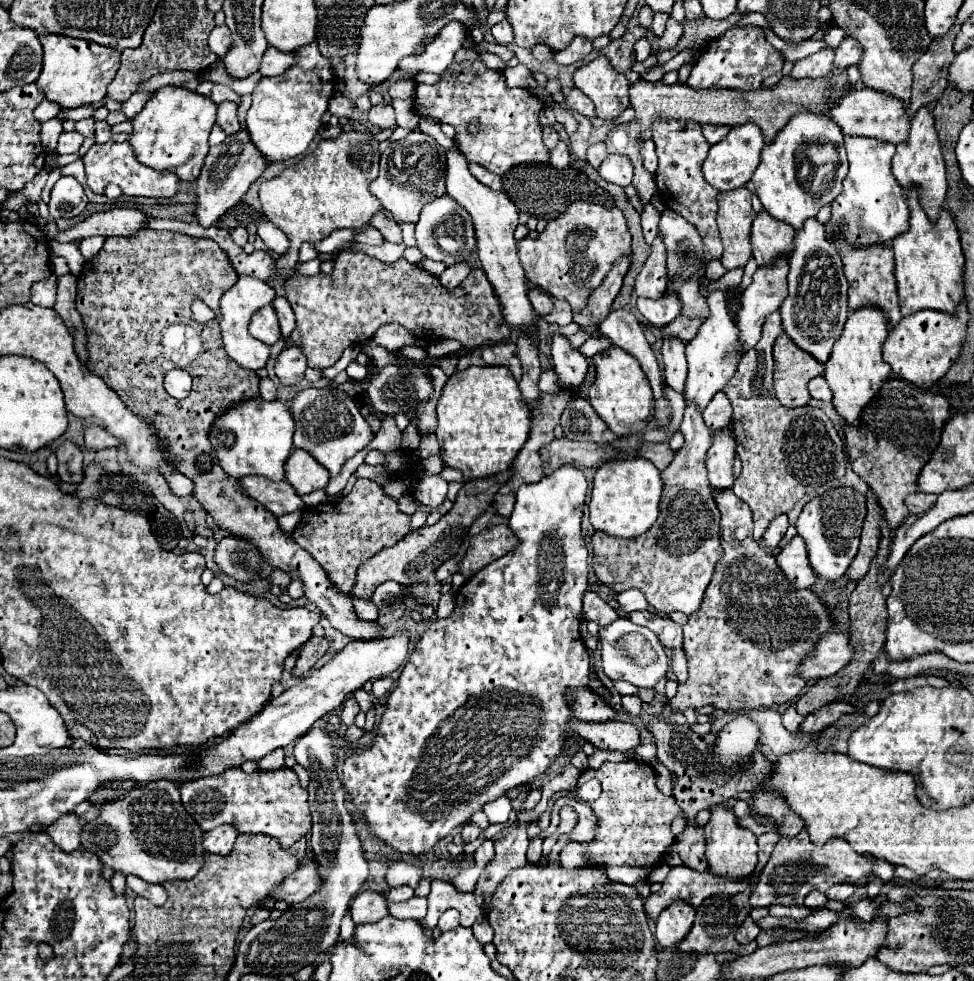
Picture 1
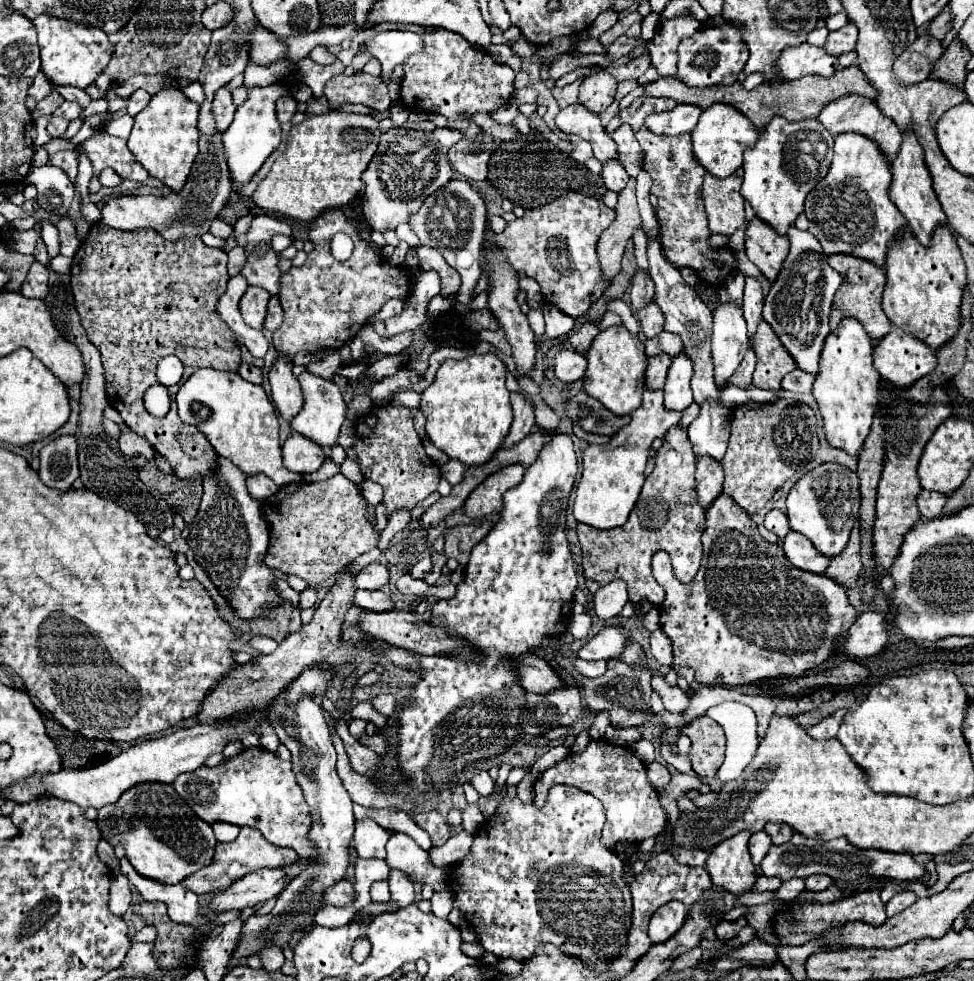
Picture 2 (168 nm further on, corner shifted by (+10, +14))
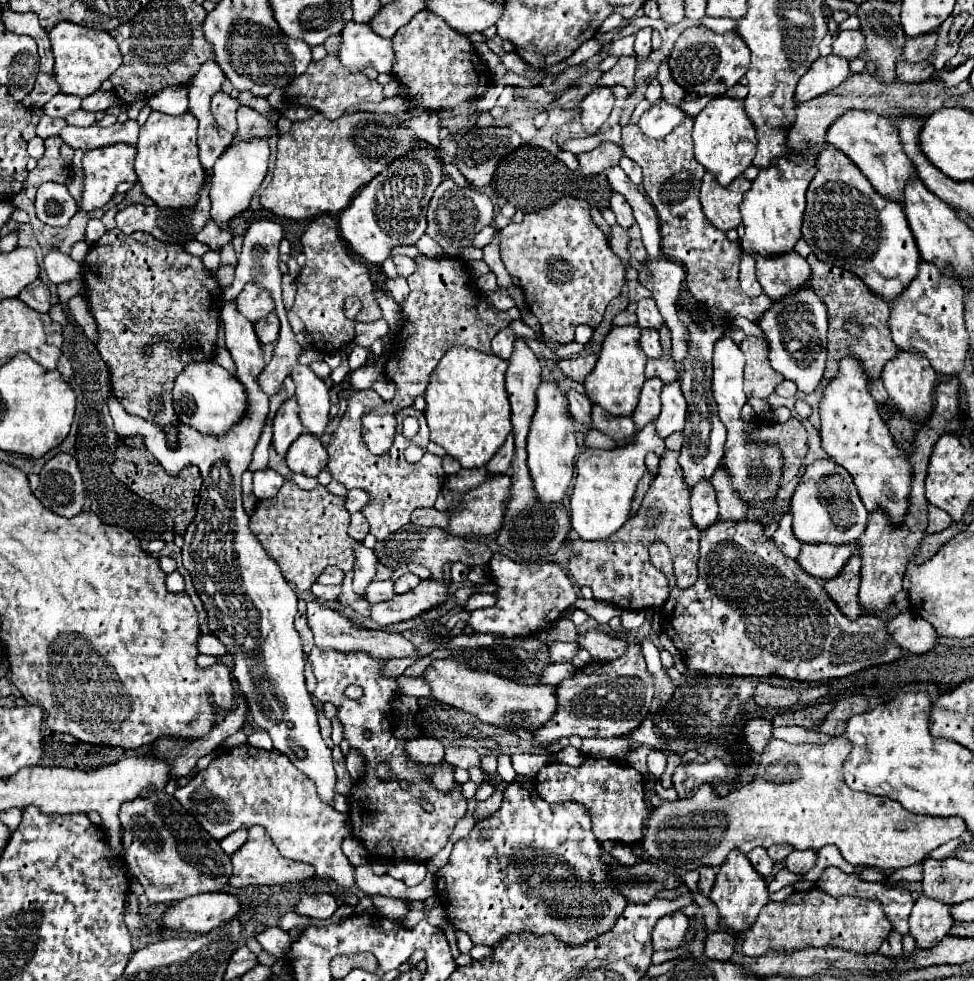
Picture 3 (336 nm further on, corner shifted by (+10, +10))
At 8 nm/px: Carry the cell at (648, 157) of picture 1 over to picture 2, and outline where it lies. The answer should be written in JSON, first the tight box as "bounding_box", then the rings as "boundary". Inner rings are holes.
{"bounding_box":[610,124,644,178],"boundary":[[[622,124],[610,138],[618,144],[618,160],[624,164],[628,176],[632,178],[638,176],[638,170],[642,170],[642,164],[644,164],[644,154],[630,126]]]}

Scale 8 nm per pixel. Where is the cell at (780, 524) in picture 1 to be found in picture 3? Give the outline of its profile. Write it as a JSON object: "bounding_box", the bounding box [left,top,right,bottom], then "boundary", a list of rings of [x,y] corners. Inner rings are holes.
{"bounding_box":[774,514,802,560],"boundary":[[[784,514],[784,516],[782,516],[780,526],[778,526],[776,534],[774,534],[774,542],[776,542],[776,546],[778,546],[788,558],[792,558],[792,560],[798,558],[800,548],[802,548],[802,542],[800,542],[800,540],[794,536],[794,532],[792,532],[792,516],[790,516],[790,514]]]}

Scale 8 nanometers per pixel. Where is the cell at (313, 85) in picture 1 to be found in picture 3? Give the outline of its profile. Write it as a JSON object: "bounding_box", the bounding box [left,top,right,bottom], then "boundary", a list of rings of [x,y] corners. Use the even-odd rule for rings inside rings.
{"bounding_box":[210,138,270,228],"boundary":[[[234,138],[230,148],[226,148],[222,158],[218,158],[218,162],[212,168],[212,182],[210,182],[210,202],[212,202],[210,218],[220,228],[226,228],[234,216],[248,210],[254,192],[260,188],[266,176],[268,156],[270,150],[266,138],[254,138],[252,142],[242,142],[240,138]]]}

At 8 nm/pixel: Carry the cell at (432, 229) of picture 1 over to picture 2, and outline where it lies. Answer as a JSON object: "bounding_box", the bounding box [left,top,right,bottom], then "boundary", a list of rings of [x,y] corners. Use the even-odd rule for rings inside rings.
{"bounding_box":[410,180,486,304],"boundary":[[[450,180],[442,190],[436,190],[422,202],[420,210],[410,216],[410,228],[420,238],[422,246],[436,248],[446,262],[458,270],[462,276],[462,288],[458,292],[458,302],[468,304],[474,296],[474,286],[482,274],[480,270],[480,252],[486,230],[486,200],[464,180]]]}

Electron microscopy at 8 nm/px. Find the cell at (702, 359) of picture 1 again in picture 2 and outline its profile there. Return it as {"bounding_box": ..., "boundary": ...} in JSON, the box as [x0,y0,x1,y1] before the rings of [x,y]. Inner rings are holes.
{"bounding_box":[664,350,694,410],"boundary":[[[682,350],[678,356],[674,356],[664,386],[664,406],[668,410],[686,410],[692,404],[692,390],[690,390],[692,374],[694,362]]]}

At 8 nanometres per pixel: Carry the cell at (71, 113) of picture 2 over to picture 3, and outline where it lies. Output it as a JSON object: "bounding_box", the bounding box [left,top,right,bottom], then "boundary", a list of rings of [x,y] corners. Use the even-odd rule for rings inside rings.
{"bounding_box":[42,94,80,118],"boundary":[[[56,94],[50,102],[46,102],[46,106],[42,108],[44,114],[48,116],[56,116],[56,118],[66,118],[70,112],[76,112],[80,108],[80,98],[78,96],[70,96],[70,94]]]}

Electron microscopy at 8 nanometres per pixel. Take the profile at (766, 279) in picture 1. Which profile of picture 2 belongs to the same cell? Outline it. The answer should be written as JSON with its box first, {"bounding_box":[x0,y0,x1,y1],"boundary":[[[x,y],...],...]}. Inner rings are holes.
{"bounding_box":[712,302,748,386],"boundary":[[[736,302],[720,304],[714,310],[714,330],[712,330],[712,362],[714,380],[724,386],[732,372],[742,362],[748,350],[746,320],[742,318],[742,306]]]}

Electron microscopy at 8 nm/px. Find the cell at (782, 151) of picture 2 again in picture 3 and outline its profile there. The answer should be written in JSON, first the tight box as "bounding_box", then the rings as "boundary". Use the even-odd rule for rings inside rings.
{"bounding_box":[740,152,816,258],"boundary":[[[794,152],[794,158],[778,158],[770,168],[762,168],[752,188],[744,194],[740,212],[746,234],[742,238],[742,250],[756,252],[764,258],[780,256],[794,250],[802,232],[802,214],[806,202],[806,188],[816,174],[816,152]]]}

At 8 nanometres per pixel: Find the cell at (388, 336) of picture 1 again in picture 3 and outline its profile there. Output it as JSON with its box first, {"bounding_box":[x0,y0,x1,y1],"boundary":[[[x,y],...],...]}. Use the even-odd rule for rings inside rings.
{"bounding_box":[388,276,408,304],"boundary":[[[398,276],[396,280],[388,280],[388,292],[392,294],[392,298],[400,304],[402,300],[406,300],[406,296],[408,296],[408,282],[402,278],[402,276]]]}

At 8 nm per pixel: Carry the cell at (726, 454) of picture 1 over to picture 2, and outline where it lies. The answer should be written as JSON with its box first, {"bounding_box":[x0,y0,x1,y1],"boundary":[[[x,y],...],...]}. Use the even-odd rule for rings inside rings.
{"bounding_box":[696,456,724,508],"boundary":[[[710,456],[696,458],[696,492],[702,508],[708,508],[714,502],[714,498],[722,492],[722,484],[724,474],[720,462]]]}

